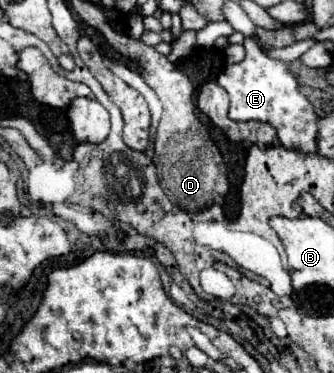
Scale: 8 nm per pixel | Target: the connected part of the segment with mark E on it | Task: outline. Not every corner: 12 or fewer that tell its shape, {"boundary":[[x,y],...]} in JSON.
{"boundary":[[252,36],[218,84],[232,120],[276,128],[316,154],[316,112],[284,62]]}

